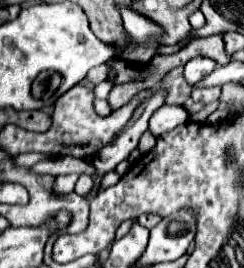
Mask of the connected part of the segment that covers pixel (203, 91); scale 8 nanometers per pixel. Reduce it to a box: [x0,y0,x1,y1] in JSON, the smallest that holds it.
[191,86,221,104]

